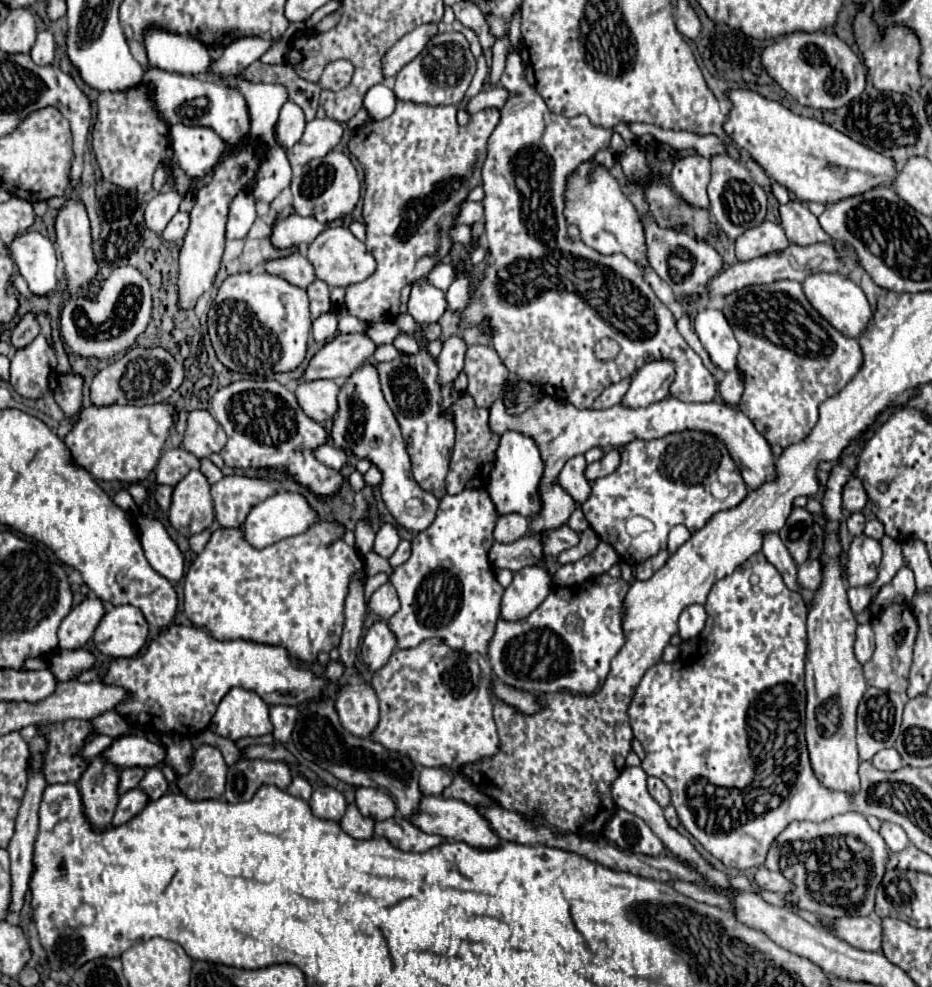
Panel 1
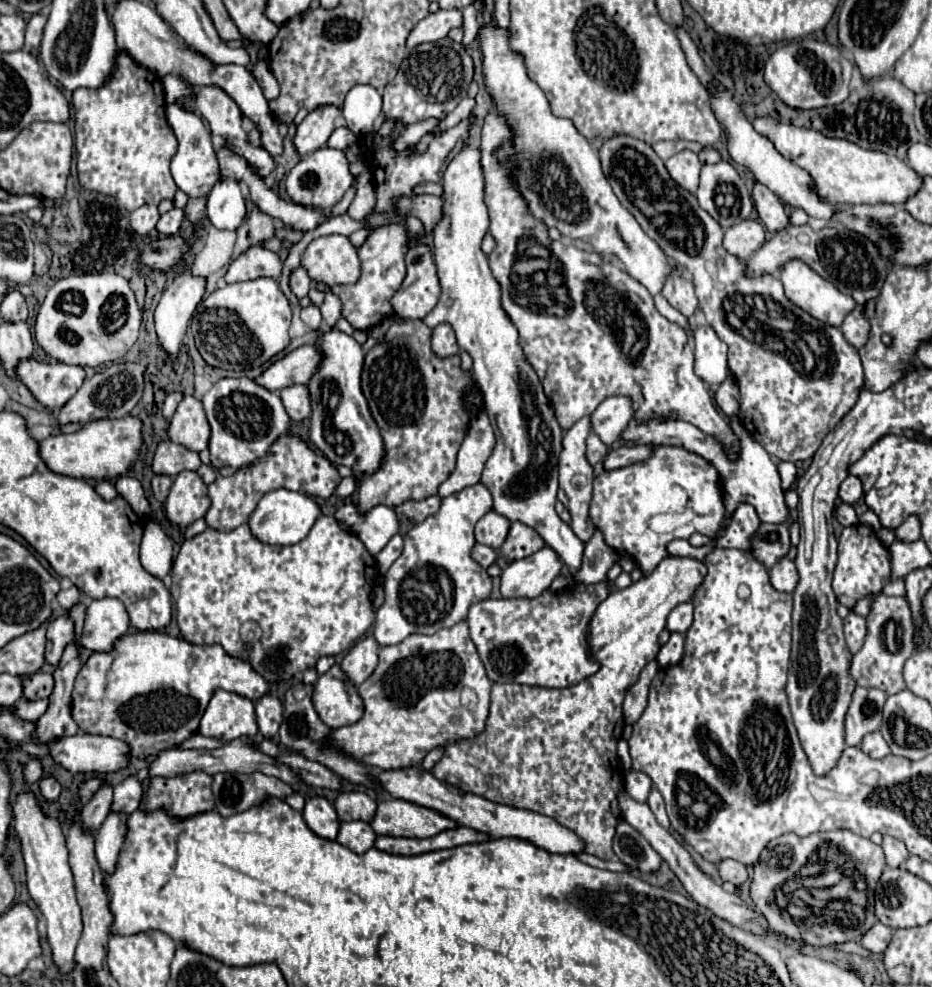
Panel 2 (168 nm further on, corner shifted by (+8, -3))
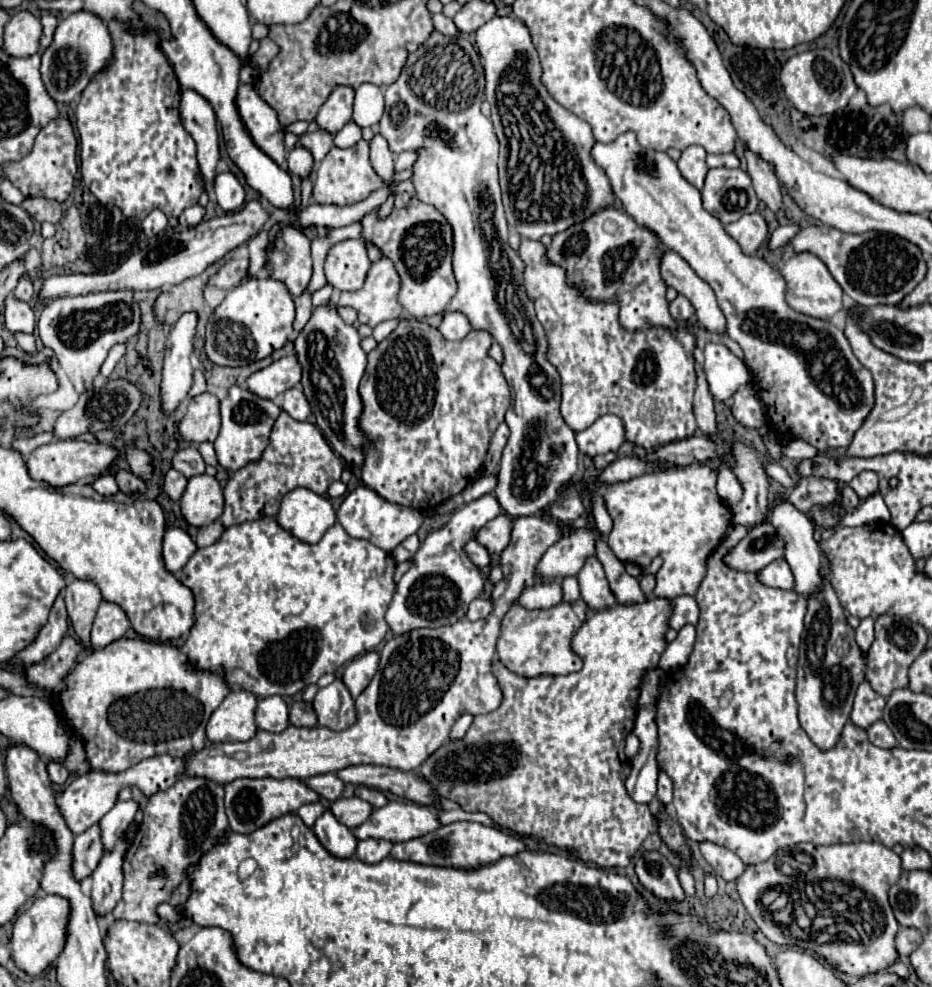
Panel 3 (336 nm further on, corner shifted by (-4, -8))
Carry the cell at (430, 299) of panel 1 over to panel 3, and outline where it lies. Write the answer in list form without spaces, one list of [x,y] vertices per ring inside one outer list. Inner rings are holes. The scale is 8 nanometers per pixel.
[[[416,196],[404,208],[394,208],[386,218],[378,216],[378,208],[360,220],[362,240],[374,244],[386,258],[394,262],[400,276],[398,302],[414,318],[436,316],[446,310],[458,286],[452,272],[452,228],[448,220],[430,204],[422,204]]]

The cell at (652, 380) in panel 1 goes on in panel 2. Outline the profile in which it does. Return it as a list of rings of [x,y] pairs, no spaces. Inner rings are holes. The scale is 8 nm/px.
[[[614,395],[604,399],[592,413],[592,429],[606,445],[612,445],[632,417],[634,409],[630,399],[626,395]]]

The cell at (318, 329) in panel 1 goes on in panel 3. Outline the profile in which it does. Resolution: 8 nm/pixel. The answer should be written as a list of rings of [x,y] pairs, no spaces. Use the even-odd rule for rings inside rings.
[[[326,284],[326,286],[322,286],[320,290],[312,292],[312,304],[314,304],[314,306],[326,304],[326,302],[330,302],[330,298],[332,298],[332,286],[330,286],[330,284]]]

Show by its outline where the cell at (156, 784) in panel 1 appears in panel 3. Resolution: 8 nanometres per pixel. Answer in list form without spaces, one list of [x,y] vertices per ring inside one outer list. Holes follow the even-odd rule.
[[[134,800],[116,802],[114,808],[110,812],[106,812],[106,816],[102,816],[98,826],[102,832],[104,852],[110,852],[114,848],[114,844],[124,836],[128,824],[134,820],[136,810],[138,810],[138,804]]]

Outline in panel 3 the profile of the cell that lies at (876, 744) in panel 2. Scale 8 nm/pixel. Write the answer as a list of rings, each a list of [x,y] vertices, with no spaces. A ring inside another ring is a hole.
[[[882,720],[874,722],[866,732],[868,732],[870,742],[872,742],[874,746],[878,746],[878,748],[894,748],[894,746],[898,746],[894,734],[890,732],[890,728],[888,728]]]

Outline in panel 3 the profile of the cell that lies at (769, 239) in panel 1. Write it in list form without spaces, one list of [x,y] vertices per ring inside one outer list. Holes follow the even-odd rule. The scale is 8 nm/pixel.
[[[760,212],[746,214],[724,228],[740,244],[744,254],[754,254],[768,240],[768,226]]]

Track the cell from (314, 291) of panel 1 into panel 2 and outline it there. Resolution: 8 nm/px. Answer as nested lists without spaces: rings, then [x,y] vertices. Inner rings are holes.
[[[298,267],[298,269],[292,273],[292,277],[290,277],[290,289],[292,289],[292,293],[294,293],[298,299],[302,299],[302,297],[308,295],[310,285],[312,285],[312,281],[310,281],[308,273],[306,273],[302,267]]]

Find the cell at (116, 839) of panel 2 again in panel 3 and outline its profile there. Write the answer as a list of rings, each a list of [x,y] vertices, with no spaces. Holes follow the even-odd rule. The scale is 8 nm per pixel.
[[[134,832],[126,834],[126,838],[122,838],[112,852],[104,854],[92,874],[92,908],[98,918],[108,916],[114,910],[114,904],[122,898],[122,862],[128,848],[128,838],[132,836]]]

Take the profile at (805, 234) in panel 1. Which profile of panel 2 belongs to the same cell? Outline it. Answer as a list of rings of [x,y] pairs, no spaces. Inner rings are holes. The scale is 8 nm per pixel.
[[[756,183],[754,191],[752,191],[752,199],[756,203],[760,219],[764,221],[764,225],[770,233],[784,231],[790,225],[790,215],[786,213],[784,203],[768,187]]]

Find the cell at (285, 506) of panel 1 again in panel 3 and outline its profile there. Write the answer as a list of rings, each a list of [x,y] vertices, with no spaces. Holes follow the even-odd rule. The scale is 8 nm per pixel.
[[[296,488],[282,498],[276,520],[298,540],[316,544],[336,518],[326,496],[320,496],[308,488]]]

